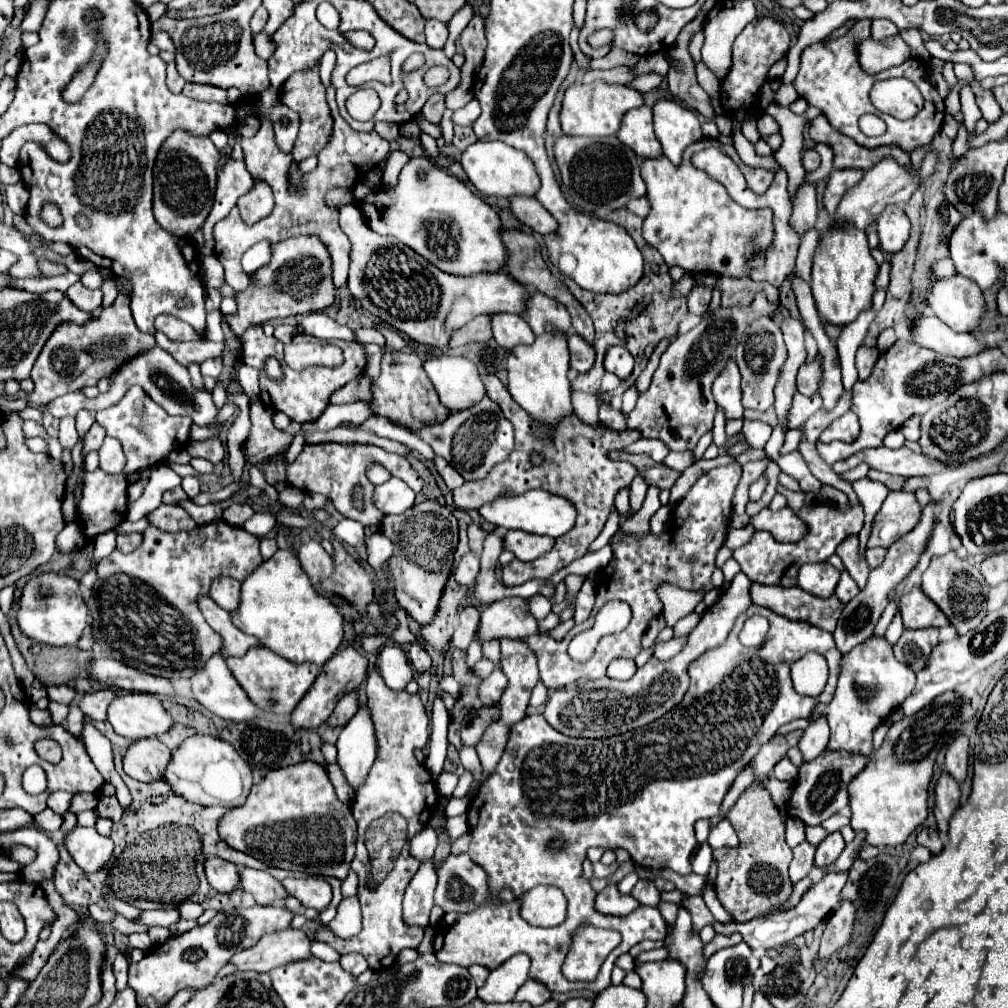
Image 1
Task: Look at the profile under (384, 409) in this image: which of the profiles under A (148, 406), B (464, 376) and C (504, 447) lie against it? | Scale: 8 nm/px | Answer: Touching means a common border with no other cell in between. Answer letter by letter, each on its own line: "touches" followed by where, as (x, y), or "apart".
A: apart
B: touches (434, 388)
C: touches (431, 422)

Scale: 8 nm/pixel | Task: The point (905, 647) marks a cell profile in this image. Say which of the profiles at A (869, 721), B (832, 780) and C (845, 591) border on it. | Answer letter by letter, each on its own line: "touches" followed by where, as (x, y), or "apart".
A: touches (902, 662)
B: apart
C: apart

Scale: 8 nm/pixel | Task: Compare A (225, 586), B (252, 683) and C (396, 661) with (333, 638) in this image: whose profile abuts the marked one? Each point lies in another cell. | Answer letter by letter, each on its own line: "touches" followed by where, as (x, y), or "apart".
A: touches (240, 598)
B: touches (287, 658)
C: apart

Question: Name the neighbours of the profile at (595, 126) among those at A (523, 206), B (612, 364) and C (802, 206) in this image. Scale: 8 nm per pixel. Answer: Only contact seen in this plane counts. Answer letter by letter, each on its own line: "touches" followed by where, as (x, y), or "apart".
A: apart
B: apart
C: apart

